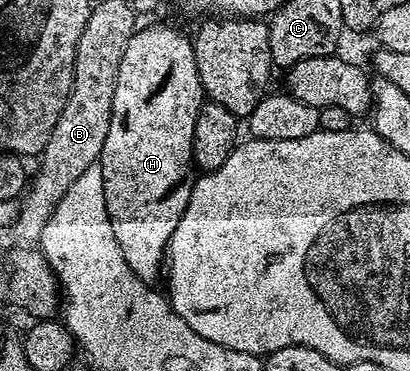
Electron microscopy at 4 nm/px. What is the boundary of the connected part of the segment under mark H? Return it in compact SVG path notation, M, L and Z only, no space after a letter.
M174 26L135 29L132 40L128 40L128 48L124 48L124 60L120 60L116 96L112 96L108 140L104 140L97 165L102 167L104 200L108 204L112 232L116 232L116 244L120 244L124 260L128 260L128 268L132 268L132 272L136 272L136 276L147 284L157 283L158 273L161 270L163 273L170 237L176 232L184 208L188 208L188 200L192 196L196 181L192 144L196 116L203 101L193 41L185 38Z

